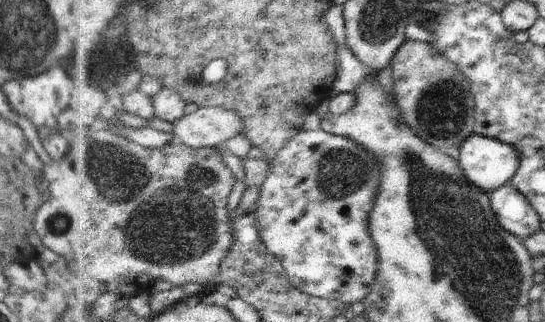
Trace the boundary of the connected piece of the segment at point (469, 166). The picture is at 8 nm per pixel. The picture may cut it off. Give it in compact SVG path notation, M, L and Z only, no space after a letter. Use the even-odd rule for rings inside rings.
M477 133L462 145L459 158L467 177L489 193L511 183L521 160L514 145Z

